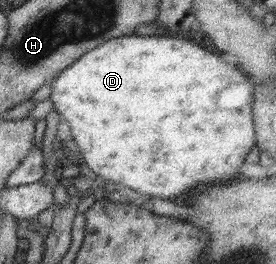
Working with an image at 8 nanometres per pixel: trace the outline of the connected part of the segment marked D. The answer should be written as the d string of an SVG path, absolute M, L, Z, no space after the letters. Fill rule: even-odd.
M132 33L105 41L97 48L87 51L81 58L77 58L69 68L63 69L49 83L52 102L52 111L57 112L59 119L67 122L71 138L77 145L79 152L83 154L83 163L92 171L98 181L110 181L119 187L129 187L140 194L148 195L151 199L173 199L173 197L189 197L191 191L197 187L219 183L221 179L235 179L239 177L237 169L244 162L245 155L256 146L254 141L253 120L251 115L251 103L253 103L253 82L236 69L235 65L229 65L221 60L220 55L207 51L202 46L195 45L187 39L177 37L138 37Z

